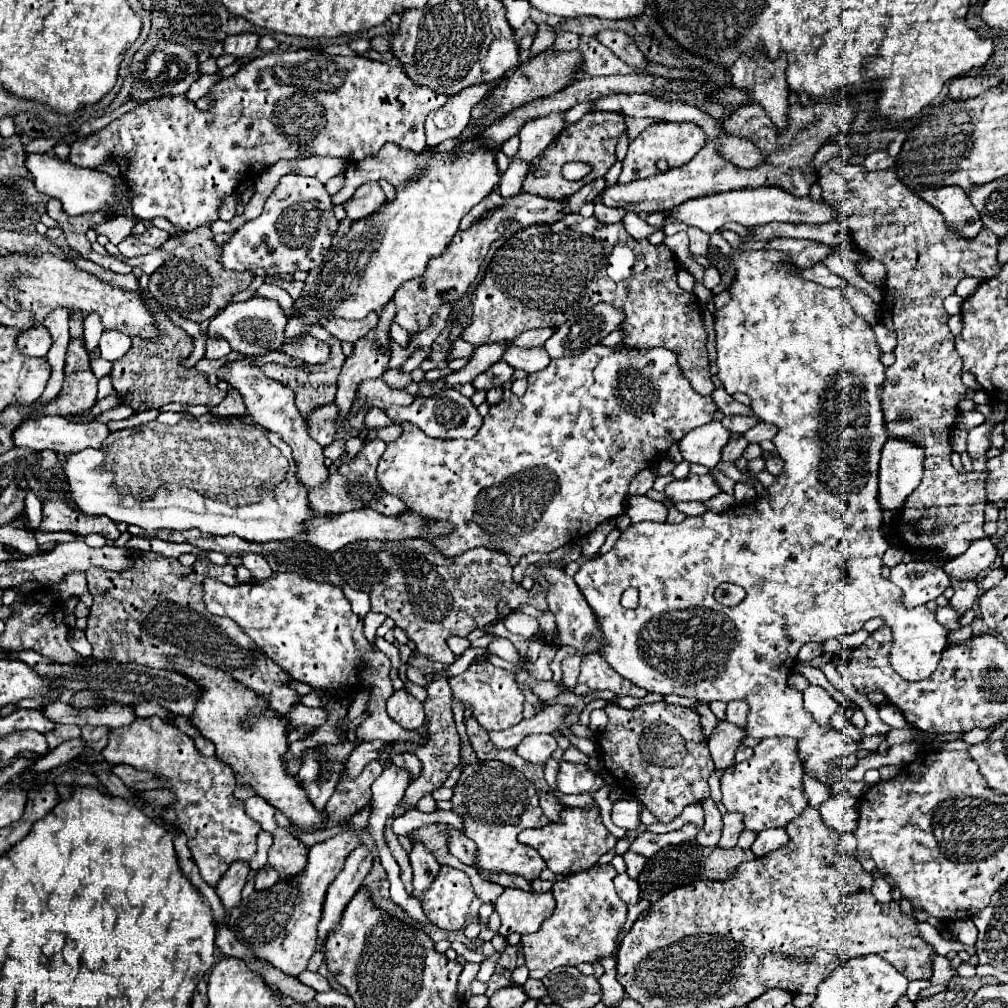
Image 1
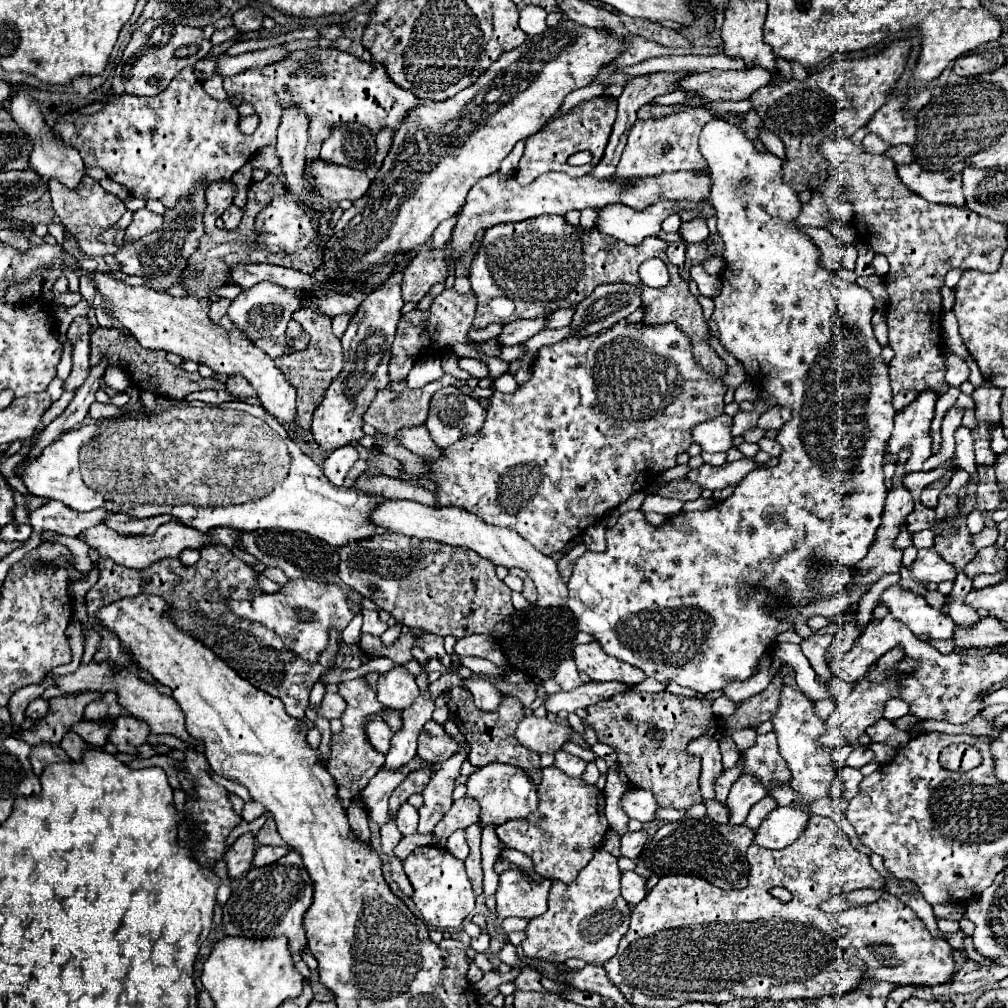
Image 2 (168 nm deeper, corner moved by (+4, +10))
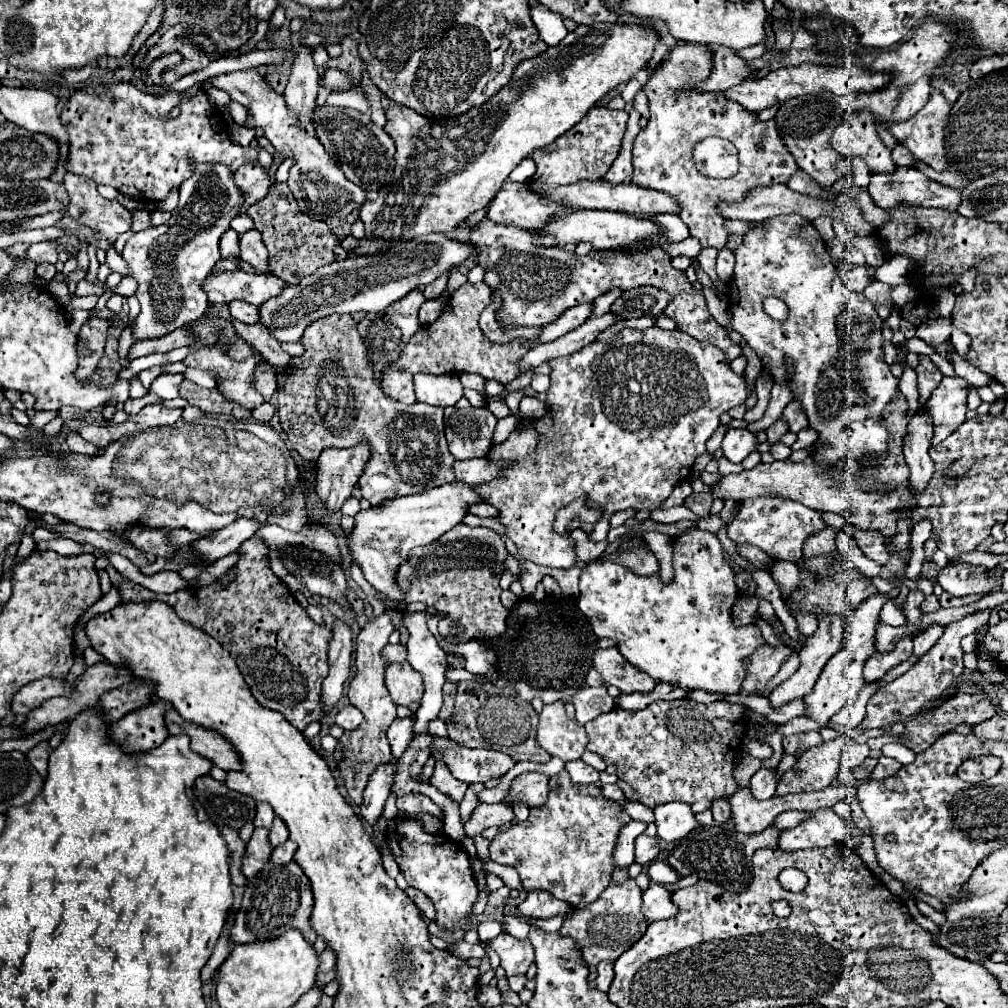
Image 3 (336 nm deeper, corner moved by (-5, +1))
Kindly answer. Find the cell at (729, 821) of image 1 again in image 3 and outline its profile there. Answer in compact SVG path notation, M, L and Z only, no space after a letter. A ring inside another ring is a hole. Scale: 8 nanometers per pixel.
M759 769L751 777L751 793L755 799L771 799L777 787L777 773L775 769Z

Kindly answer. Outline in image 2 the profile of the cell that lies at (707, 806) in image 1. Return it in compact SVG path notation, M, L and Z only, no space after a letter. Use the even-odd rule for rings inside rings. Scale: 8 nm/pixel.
M704 800L704 806L706 806L706 816L716 822L716 824L726 824L728 822L728 808L726 804L720 804L716 800Z

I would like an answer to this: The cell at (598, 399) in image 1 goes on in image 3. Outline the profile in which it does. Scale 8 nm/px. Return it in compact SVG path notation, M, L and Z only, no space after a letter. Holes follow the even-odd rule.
M651 327L651 329L645 329L645 331L621 329L615 337L607 339L607 341L595 341L595 343L583 347L581 351L569 355L569 357L559 357L559 359L549 361L549 365L553 367L551 387L547 391L547 395L549 395L547 397L549 411L545 413L543 419L527 421L521 427L517 427L505 443L491 447L489 455L487 455L489 461L497 463L499 459L503 459L503 461L515 461L515 463L513 463L513 467L501 471L493 481L489 481L485 485L479 485L475 489L491 505L495 505L501 511L499 521L507 527L507 537L517 545L517 551L519 551L521 557L525 557L531 563L543 565L543 567L569 569L577 561L577 557L575 557L575 545L573 545L573 539L571 537L561 537L561 535L557 535L553 531L553 515L555 515L555 511L561 509L561 507L565 507L567 503L575 501L579 495L587 495L593 505L603 507L603 517L595 523L595 531L589 533L589 539L603 541L607 537L607 531L609 531L609 517L615 511L623 511L623 509L629 509L629 507L633 507L633 509L649 509L649 511L659 509L665 503L665 499L673 493L673 487L689 477L691 467L693 467L693 461L707 451L705 443L713 435L713 431L719 427L721 413L729 411L735 405L743 405L747 401L747 397L749 397L749 387L747 387L745 375L733 373L731 367L729 367L729 361L725 361L725 353L721 353L721 349L717 349L715 345L701 343L695 337L689 337L683 331L665 331L665 329L659 329L659 327Z

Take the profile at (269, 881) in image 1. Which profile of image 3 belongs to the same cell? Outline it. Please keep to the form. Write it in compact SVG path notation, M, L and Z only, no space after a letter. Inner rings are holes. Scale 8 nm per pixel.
M287 839L283 845L279 845L279 847L273 849L273 857L271 857L271 861L277 863L277 865L285 865L285 863L293 861L295 851L297 851L297 843L291 841L291 839Z

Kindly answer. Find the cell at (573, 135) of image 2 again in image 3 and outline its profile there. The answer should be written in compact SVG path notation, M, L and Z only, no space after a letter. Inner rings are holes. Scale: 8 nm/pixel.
M593 107L565 137L559 137L553 145L537 149L533 161L537 173L531 179L535 187L559 187L571 185L575 181L597 181L601 179L617 159L621 151L621 141L627 129L627 111L613 111L607 107Z

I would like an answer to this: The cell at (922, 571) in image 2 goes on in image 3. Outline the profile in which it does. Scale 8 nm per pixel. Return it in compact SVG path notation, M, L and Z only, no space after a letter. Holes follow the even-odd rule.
M969 563L947 565L945 569L939 571L937 583L955 597L989 593L997 585L997 581L991 579L991 569L985 569L983 573L983 569Z

